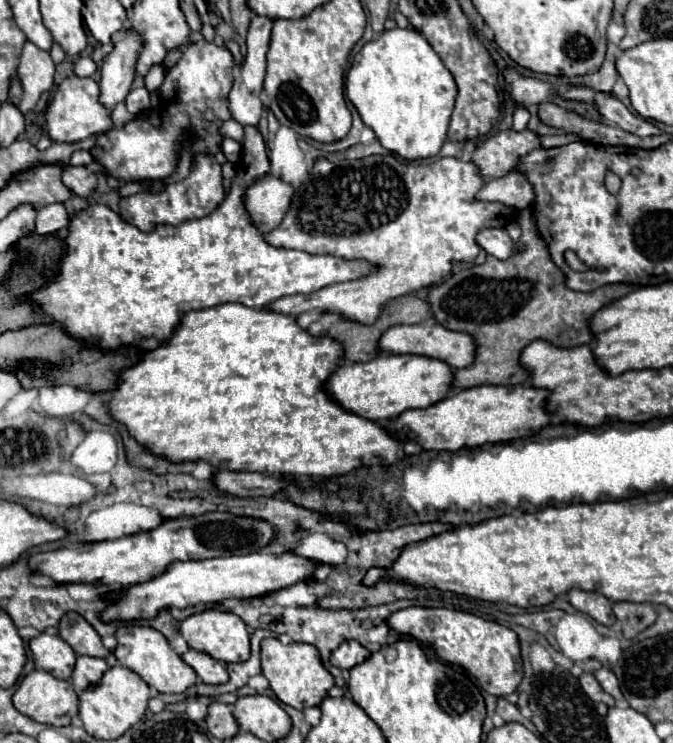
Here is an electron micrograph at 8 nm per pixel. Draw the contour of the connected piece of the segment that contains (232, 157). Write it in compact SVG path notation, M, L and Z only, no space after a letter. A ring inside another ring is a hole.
M227 137L227 139L223 141L221 149L223 149L227 161L231 161L231 163L237 163L237 161L239 161L239 157L241 157L241 145L239 145L235 139L229 139L229 137Z

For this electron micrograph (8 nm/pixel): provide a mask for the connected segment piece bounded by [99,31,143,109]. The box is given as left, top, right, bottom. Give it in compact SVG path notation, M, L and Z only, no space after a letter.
M125 31L123 39L115 43L111 55L105 59L101 67L101 81L99 81L99 101L113 109L117 103L125 101L131 83L135 79L135 59L141 51L141 39L133 31Z

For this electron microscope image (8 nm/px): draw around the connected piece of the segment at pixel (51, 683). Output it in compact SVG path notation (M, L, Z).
M33 669L19 683L19 687L13 695L13 705L19 713L23 713L23 715L27 715L27 717L31 717L39 723L47 723L47 725L53 725L53 727L63 727L63 725L69 725L71 717L77 715L79 699L73 691L71 681L61 681L61 679L55 679L53 675L49 675L43 669Z

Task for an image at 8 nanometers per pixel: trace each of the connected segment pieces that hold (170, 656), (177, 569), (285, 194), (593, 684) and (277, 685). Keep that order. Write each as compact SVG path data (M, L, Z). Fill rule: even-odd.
M123 625L115 633L117 637L117 647L115 647L115 657L123 667L129 667L135 671L149 687L157 689L159 693L183 693L187 687L191 687L197 679L195 671L169 647L167 639L145 625Z
M251 553L251 555L231 555L231 557L217 557L217 559L203 559L203 561L177 561L169 565L169 569L145 583L131 585L129 589L123 591L119 599L111 599L111 605L105 609L103 619L105 621L115 621L115 619L151 619L155 617L161 609L169 607L189 607L189 605L199 605L199 603L219 603L223 599L255 599L263 597L281 589L287 589L297 583L311 581L315 577L315 571L321 567L321 563L295 555L295 553Z
M273 175L257 179L247 189L245 207L261 233L269 233L275 227L279 227L283 215L287 215L287 207L291 205L293 193L295 189L289 183Z
M583 673L583 675L579 677L579 683L581 683L585 695L587 695L591 701L595 701L595 703L605 703L607 707L615 707L615 699L613 699L611 695L607 695L607 693L599 687L597 679L595 679L591 673Z
M263 639L261 643L261 667L263 675L269 679L271 689L275 695L285 703L295 709L305 709L307 705L319 705L329 689L335 685L331 673L323 667L321 657L315 647L309 643L289 643L283 645L279 639Z

